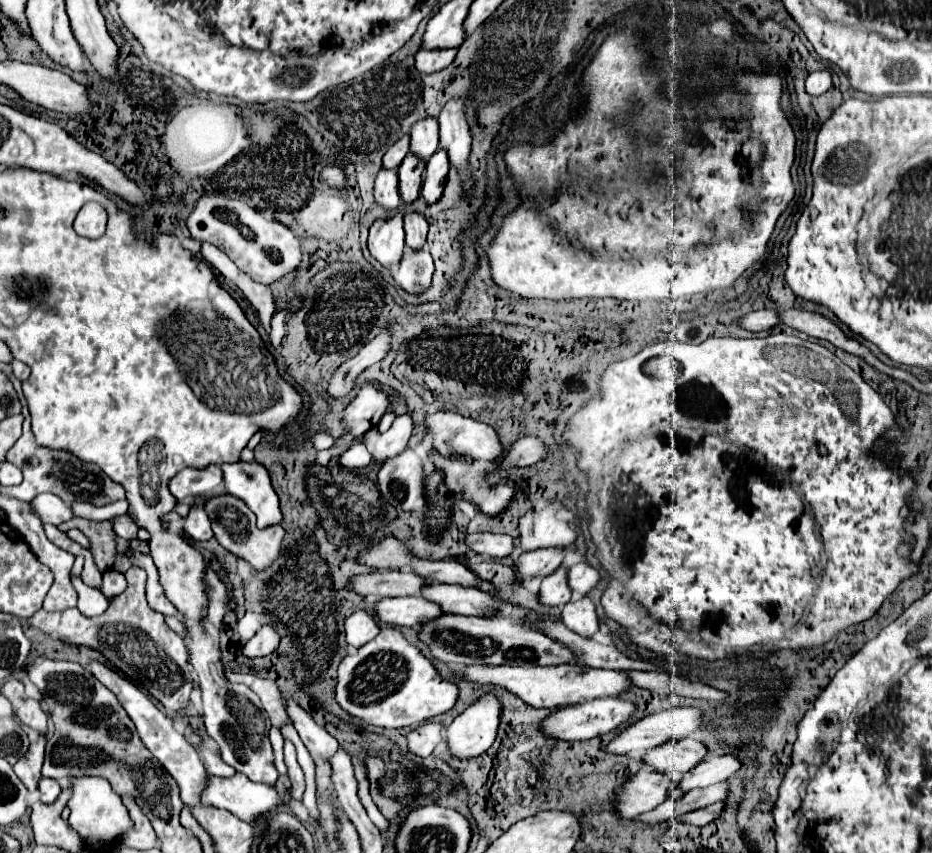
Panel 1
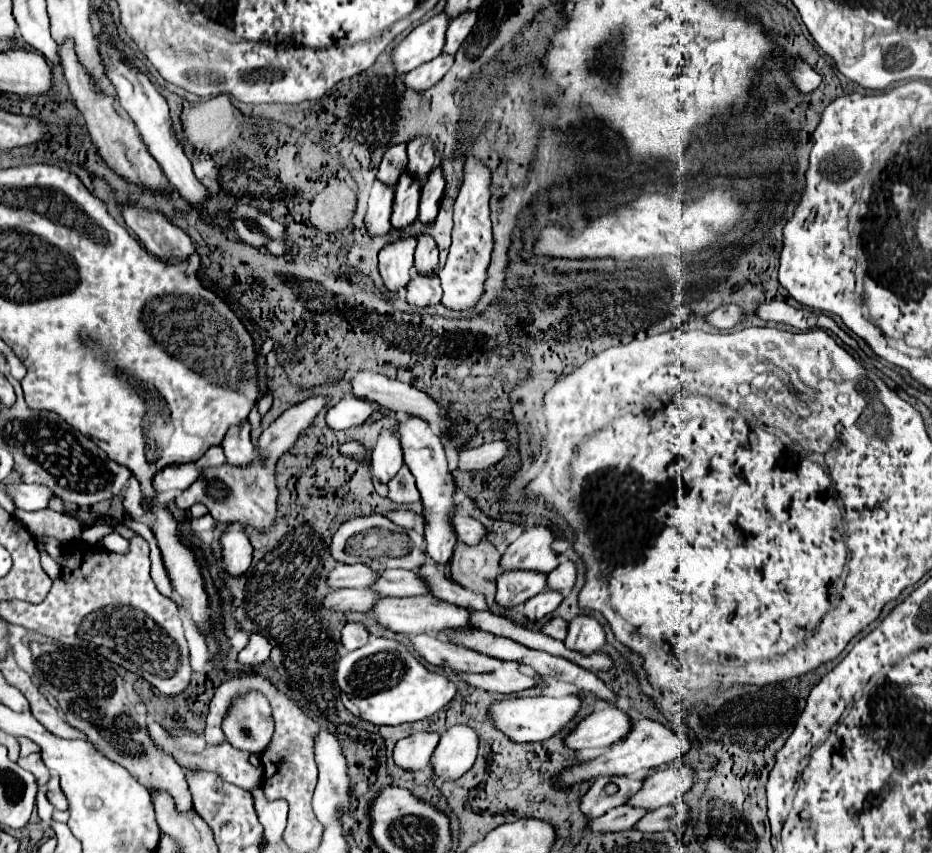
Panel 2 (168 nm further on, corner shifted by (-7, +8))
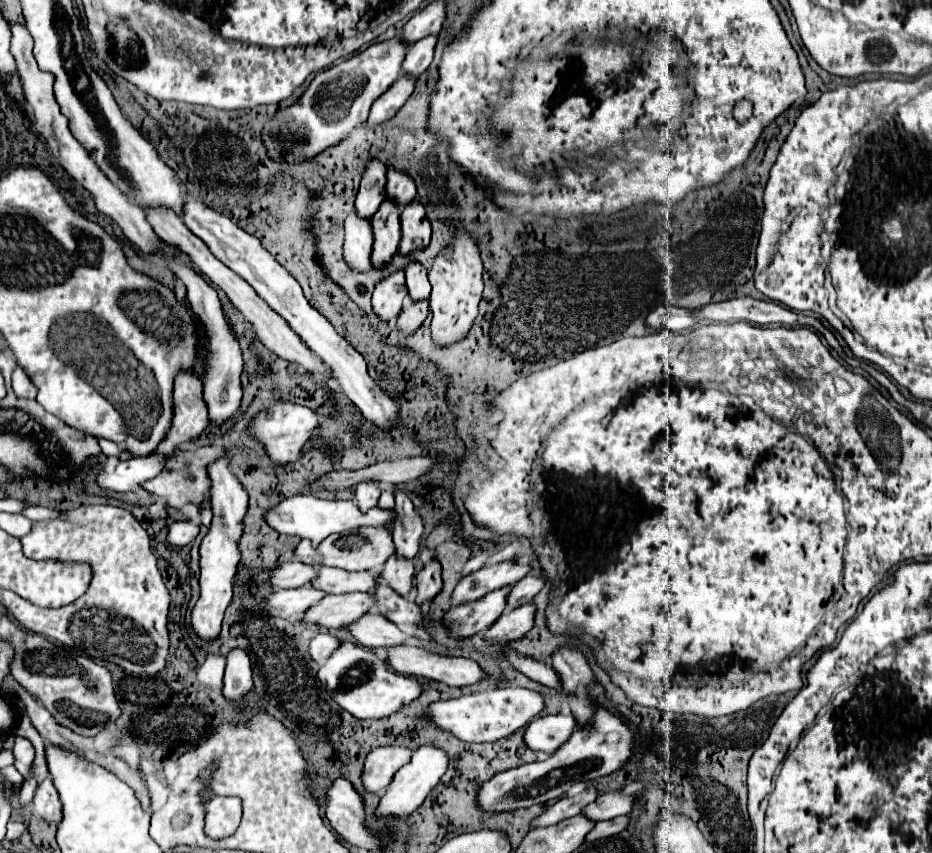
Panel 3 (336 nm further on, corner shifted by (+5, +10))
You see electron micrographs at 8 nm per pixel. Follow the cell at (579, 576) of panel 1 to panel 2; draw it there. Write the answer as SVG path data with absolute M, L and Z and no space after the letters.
M564 561L560 563L554 571L548 573L548 587L550 589L558 589L564 595L568 595L576 583L576 565L572 561Z

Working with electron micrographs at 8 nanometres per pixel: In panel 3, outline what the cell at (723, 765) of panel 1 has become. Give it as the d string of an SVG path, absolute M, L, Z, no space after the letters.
M620 791L604 793L590 805L586 805L580 815L588 817L590 821L604 821L604 819L614 819L618 815L628 815L632 809L634 799L628 795L622 795Z

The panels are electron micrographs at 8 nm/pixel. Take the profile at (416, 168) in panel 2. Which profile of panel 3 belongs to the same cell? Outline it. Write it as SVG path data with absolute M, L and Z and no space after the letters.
M388 169L388 179L386 179L386 199L394 201L398 207L410 203L416 199L416 185L412 177L404 175L402 171Z

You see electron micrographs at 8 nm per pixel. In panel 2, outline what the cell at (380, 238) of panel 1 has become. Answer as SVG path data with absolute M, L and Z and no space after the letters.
M402 237L380 249L380 275L390 291L398 291L410 281L410 269L414 263L414 237Z

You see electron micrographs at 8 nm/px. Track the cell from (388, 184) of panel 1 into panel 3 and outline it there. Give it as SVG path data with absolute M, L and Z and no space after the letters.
M354 213L346 219L346 241L344 241L344 261L356 273L366 273L372 269L370 253L372 253L372 225L366 219L360 219Z

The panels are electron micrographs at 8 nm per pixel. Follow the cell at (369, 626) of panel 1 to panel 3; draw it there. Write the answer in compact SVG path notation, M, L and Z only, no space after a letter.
M320 633L320 635L316 635L316 637L310 641L308 653L310 653L310 657L312 657L316 663L324 663L338 645L340 645L340 641L338 641L336 637L326 635L326 633Z

